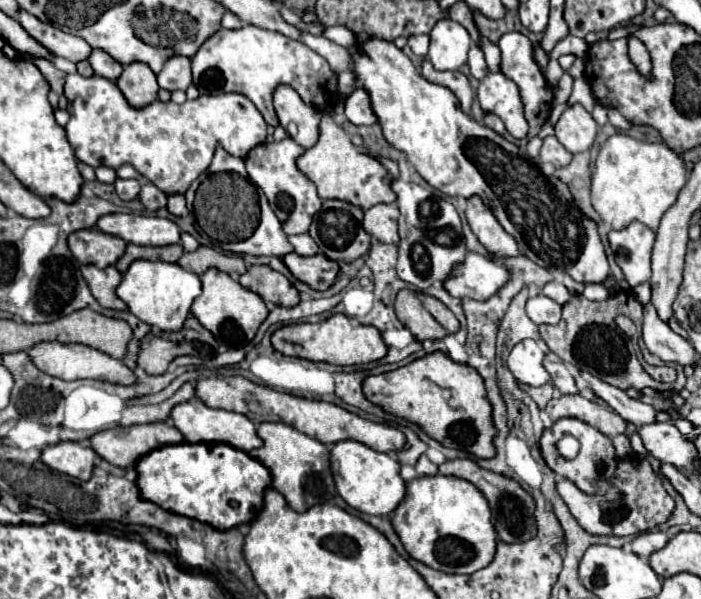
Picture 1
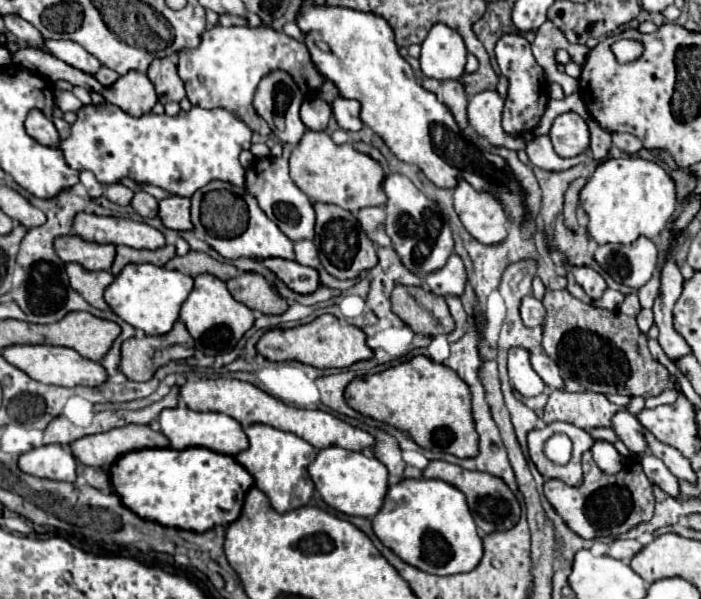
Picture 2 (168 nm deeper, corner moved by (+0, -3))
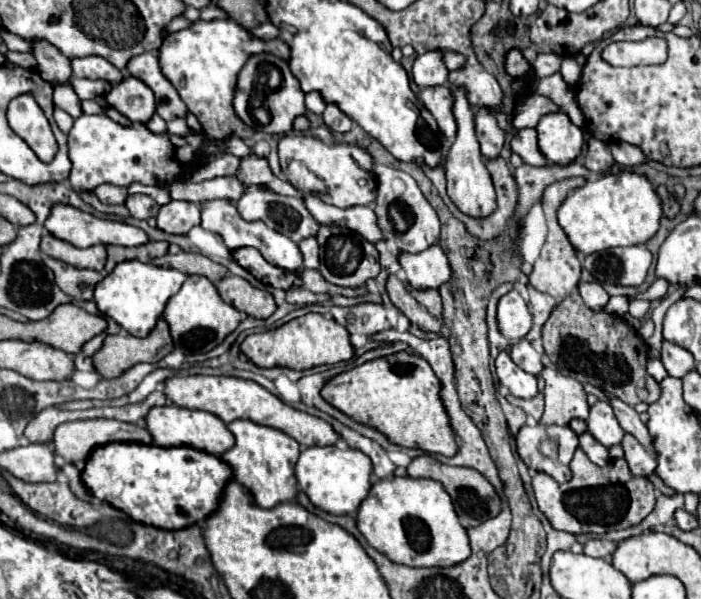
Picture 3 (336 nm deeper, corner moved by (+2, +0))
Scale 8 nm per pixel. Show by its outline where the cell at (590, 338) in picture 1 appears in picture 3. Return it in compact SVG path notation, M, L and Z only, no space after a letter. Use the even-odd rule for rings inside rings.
M579 293L569 295L557 305L543 327L543 347L551 363L559 367L559 373L577 379L579 383L591 383L607 393L619 397L627 405L655 403L661 397L659 383L645 371L647 345L637 337L637 331L629 327L621 317L591 311L585 307Z

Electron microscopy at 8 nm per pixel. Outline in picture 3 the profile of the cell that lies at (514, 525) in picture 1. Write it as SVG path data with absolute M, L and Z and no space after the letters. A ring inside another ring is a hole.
M421 455L421 457L415 457L409 463L407 475L409 477L425 477L425 479L439 481L445 487L445 491L449 493L449 497L453 501L453 507L455 507L463 527L475 527L475 525L495 517L501 511L501 501L499 501L495 489L491 487L491 483L479 471L475 471L471 467L449 467L449 465L443 465L443 463L435 461L429 455Z

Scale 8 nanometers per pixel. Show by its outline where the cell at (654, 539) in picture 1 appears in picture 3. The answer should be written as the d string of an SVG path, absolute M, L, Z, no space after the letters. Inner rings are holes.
M589 539L583 543L583 553L589 557L597 557L597 559L605 559L611 561L611 555L615 551L615 543L611 541L603 541L603 539Z

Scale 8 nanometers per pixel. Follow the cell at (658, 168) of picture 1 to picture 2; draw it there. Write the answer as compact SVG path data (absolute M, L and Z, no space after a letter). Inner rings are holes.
M639 156L605 158L597 164L587 186L581 190L581 200L589 214L587 232L597 244L631 244L639 236L653 238L667 226L677 208L675 192L673 178L657 162Z

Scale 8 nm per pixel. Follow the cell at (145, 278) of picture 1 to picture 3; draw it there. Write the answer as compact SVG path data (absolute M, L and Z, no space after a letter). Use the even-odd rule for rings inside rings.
M125 261L117 263L117 267L101 283L97 283L93 301L97 303L97 309L105 317L111 317L123 331L133 337L147 337L161 317L167 301L181 289L185 279L187 275L177 269L165 269L141 261Z

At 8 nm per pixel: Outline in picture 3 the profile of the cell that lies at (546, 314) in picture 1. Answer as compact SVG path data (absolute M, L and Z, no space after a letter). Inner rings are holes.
M511 289L499 299L497 325L499 325L499 333L505 339L509 339L509 343L517 343L519 339L523 339L529 333L531 323L533 317L529 313L529 307L515 289Z

